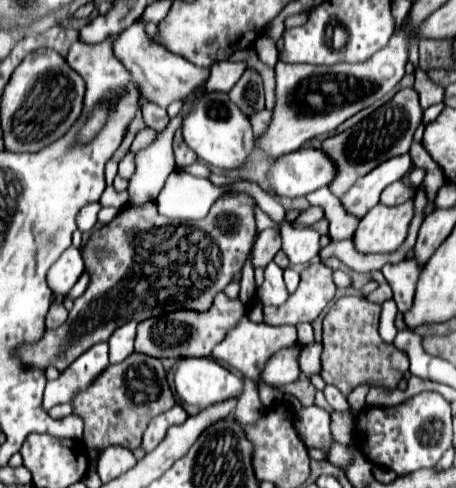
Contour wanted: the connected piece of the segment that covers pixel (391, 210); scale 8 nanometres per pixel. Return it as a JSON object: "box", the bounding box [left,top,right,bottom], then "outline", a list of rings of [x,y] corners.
{"box":[354,198,414,254],"outline":[[[414,198],[398,206],[376,204],[358,224],[354,242],[360,252],[392,254],[396,252],[406,236],[408,226],[414,218]]]}

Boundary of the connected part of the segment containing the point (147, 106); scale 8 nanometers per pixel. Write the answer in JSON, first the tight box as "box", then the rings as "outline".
{"box":[142,100,170,130],"outline":[[[150,100],[142,102],[142,116],[144,116],[144,124],[154,130],[162,130],[162,126],[170,122],[168,112]]]}

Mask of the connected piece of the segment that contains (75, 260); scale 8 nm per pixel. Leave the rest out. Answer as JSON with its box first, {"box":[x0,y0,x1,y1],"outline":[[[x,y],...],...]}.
{"box":[48,246,84,294],"outline":[[[70,246],[58,262],[48,270],[48,286],[52,292],[68,294],[72,286],[78,282],[80,274],[84,272],[84,260],[78,248]]]}

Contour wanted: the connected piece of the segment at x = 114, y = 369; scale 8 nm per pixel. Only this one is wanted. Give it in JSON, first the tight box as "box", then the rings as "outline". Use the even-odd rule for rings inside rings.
{"box":[70,352,176,452],"outline":[[[132,352],[126,360],[110,364],[90,386],[80,390],[70,404],[74,414],[84,420],[82,442],[86,448],[102,452],[108,446],[124,446],[128,450],[138,448],[144,426],[148,426],[148,418],[168,410],[168,406],[174,406],[176,400],[166,380],[162,362],[154,356]]]}

